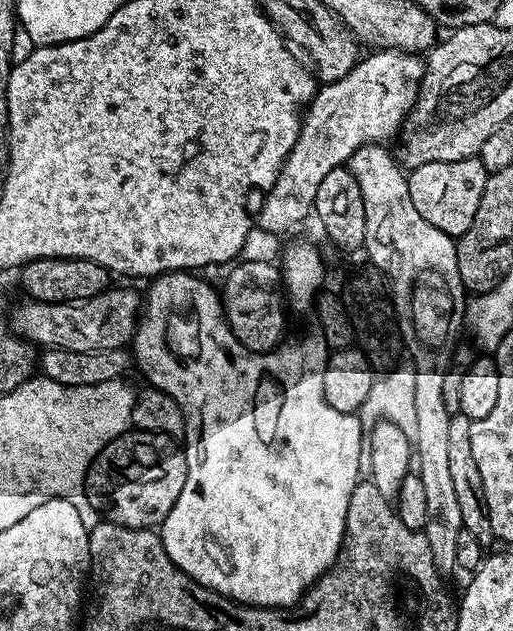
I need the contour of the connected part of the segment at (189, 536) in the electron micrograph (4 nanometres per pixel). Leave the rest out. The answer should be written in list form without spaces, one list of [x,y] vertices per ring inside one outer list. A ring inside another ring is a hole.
[[[168,271],[159,275],[147,291],[144,291],[144,302],[132,340],[132,359],[140,370],[146,374],[145,382],[168,392],[182,407],[182,416],[186,418],[184,450],[188,477],[172,513],[160,524],[162,544],[172,557],[172,561],[188,577],[200,585],[208,586],[226,599],[236,603],[246,603],[250,607],[293,608],[294,604],[306,594],[307,590],[317,583],[321,575],[326,574],[339,562],[340,552],[346,538],[346,518],[348,501],[352,501],[352,489],[360,478],[358,475],[360,453],[364,449],[364,423],[357,414],[340,413],[328,405],[324,397],[324,369],[328,358],[328,348],[321,334],[306,335],[299,343],[283,342],[269,353],[249,351],[232,333],[226,323],[226,313],[222,309],[222,296],[206,283],[197,279],[197,274],[189,271]]]

